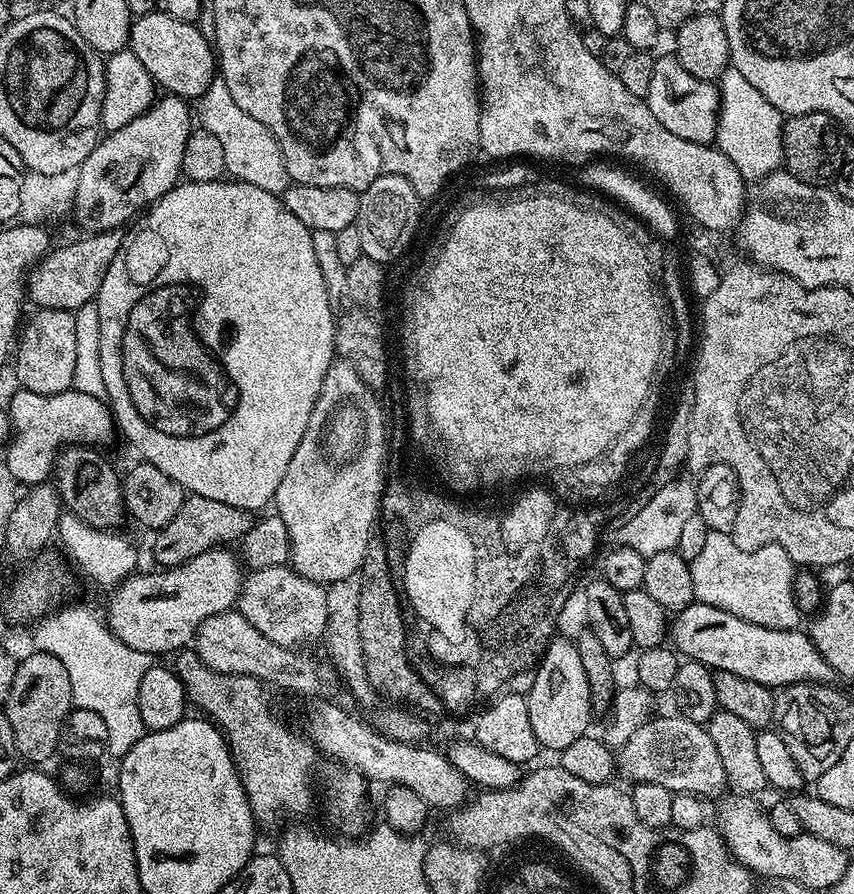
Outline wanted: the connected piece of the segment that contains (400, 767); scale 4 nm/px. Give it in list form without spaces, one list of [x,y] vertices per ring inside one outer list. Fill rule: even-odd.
[[[328,698],[317,699],[317,704],[308,712],[307,735],[317,749],[323,750],[341,765],[355,770],[369,781],[381,780],[384,786],[401,784],[410,786],[418,798],[427,802],[429,809],[455,810],[470,796],[466,777],[450,763],[443,751],[435,752],[420,744],[406,744],[392,740],[377,727],[363,724],[344,708],[331,704]]]

